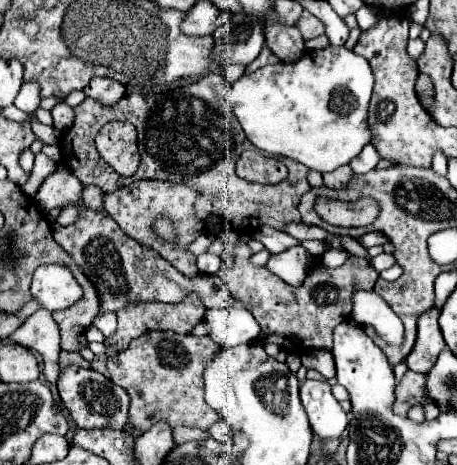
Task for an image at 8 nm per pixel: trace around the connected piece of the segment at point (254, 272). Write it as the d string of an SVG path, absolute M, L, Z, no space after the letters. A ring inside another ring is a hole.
M237 244L235 248L235 266L229 274L221 274L227 282L229 292L237 302L243 302L251 308L251 314L261 326L261 336L257 342L265 344L279 344L287 352L305 352L309 348L331 348L331 334L333 328L345 322L351 316L353 308L353 294L357 290L373 290L379 274L375 268L369 266L365 258L350 255L349 260L339 268L325 268L323 264L313 266L307 272L307 278L301 286L287 286L266 267L256 267L249 264L249 248Z

